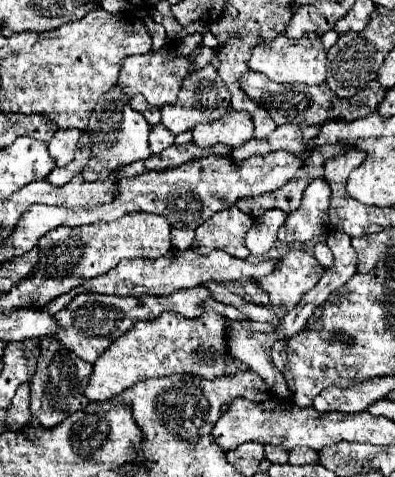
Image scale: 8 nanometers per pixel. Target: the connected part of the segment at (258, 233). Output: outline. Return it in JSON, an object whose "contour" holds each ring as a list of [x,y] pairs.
{"contour":[[[267,210],[259,218],[255,218],[251,230],[245,236],[245,244],[251,254],[263,256],[275,246],[277,240],[277,230],[285,224],[287,214],[281,210]]]}

